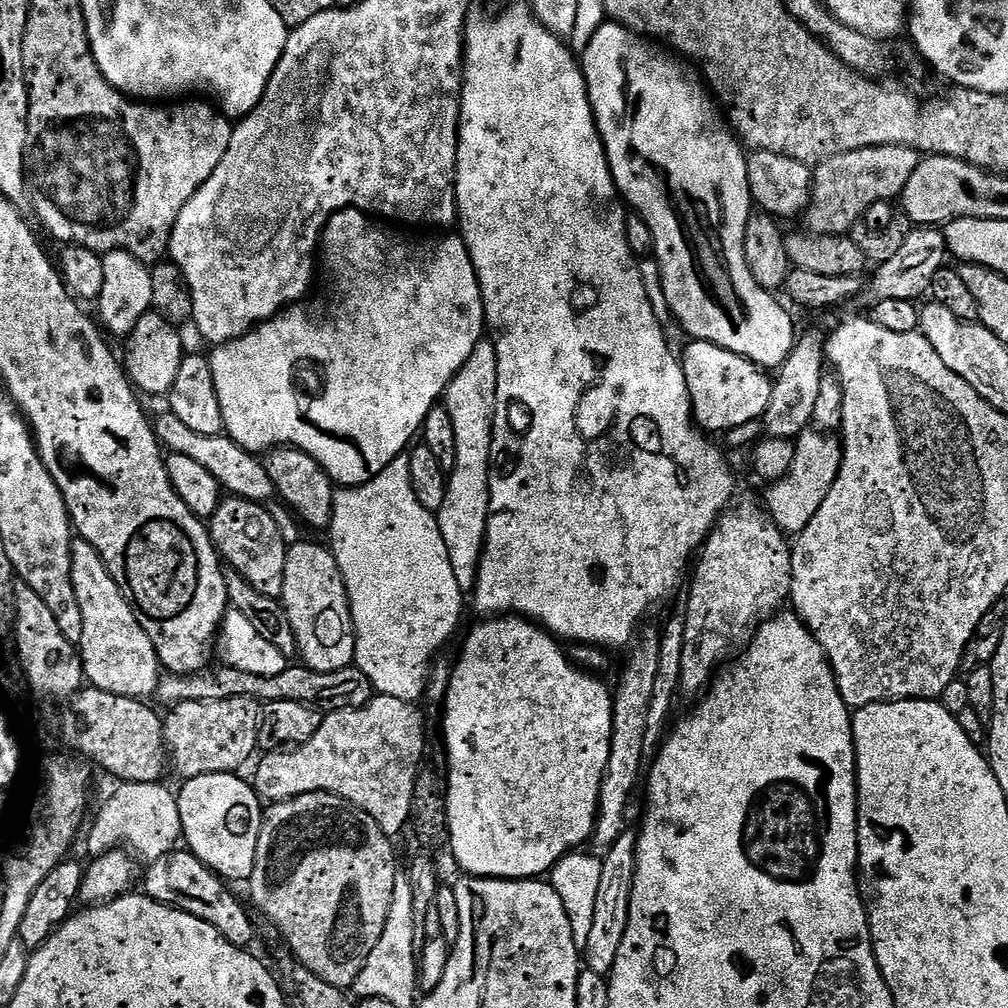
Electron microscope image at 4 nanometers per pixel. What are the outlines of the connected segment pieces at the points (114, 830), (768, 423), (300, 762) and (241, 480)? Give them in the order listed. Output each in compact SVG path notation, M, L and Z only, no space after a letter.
M119 783L114 794L105 800L101 806L96 820L88 834L88 850L93 857L104 855L122 847L128 847L146 860L154 861L167 857L175 851L183 837L180 803L177 795L165 787L163 783Z
M801 335L786 363L780 365L774 376L770 406L764 412L762 425L769 437L777 440L792 440L799 437L812 424L818 392L826 375L826 344L816 336Z
M373 695L372 701L361 708L347 708L341 712L329 712L325 715L322 726L318 726L318 734L314 734L314 738L310 738L305 744L293 747L291 750L268 750L264 757L259 757L260 765L256 768L256 780L254 779L254 787L257 796L264 802L279 802L281 800L289 800L290 798L298 798L302 794L310 794L311 792L326 792L329 796L339 798L341 801L347 802L352 808L360 808L366 814L370 814L370 818L374 818L374 822L378 822L378 826L390 838L396 838L396 835L409 827L412 819L412 803L414 802L414 786L416 779L420 773L424 760L424 716L419 712L420 709L415 703L410 701L402 701L401 698L388 697L383 695Z
M171 410L165 411L165 416L155 417L154 427L157 440L169 453L186 454L188 458L202 462L202 466L206 466L231 495L241 496L244 500L261 502L268 502L271 496L277 495L268 473L267 463L259 455L248 452L240 444L235 444L231 436L198 434L190 430L190 426L186 426L186 422L182 422L182 418L178 418Z

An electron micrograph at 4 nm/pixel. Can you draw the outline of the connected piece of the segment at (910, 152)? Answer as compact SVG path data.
M901 144L870 146L862 150L850 150L850 154L838 154L815 165L812 177L812 201L808 203L807 231L830 236L851 233L875 204L883 200L903 197L910 174L918 170L921 153Z

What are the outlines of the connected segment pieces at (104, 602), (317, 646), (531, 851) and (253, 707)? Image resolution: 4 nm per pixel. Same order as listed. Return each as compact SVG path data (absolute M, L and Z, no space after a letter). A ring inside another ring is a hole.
M87 542L72 545L72 581L76 590L76 600L84 618L84 633L78 642L80 657L84 659L84 674L87 683L93 688L101 688L114 694L137 698L155 697L156 687L162 679L162 665L156 653L152 632L144 629L141 617L131 599L126 595L121 581L112 575L108 565L100 556L100 551Z
M300 540L288 549L286 586L282 603L296 635L296 647L303 667L316 672L333 672L353 667L355 658L355 623L347 584L331 547Z
M496 614L484 618L468 632L464 645L460 648L460 661L451 669L448 691L442 703L446 712L446 740L448 742L448 776L446 772L446 811L450 851L460 863L461 873L472 878L491 878L494 880L531 880L551 873L552 867L567 856L570 850L587 845L596 828L596 815L600 812L600 791L606 774L606 762L610 762L612 746L611 687L603 684L599 675L585 671L563 652L561 641L549 634L539 624L515 614Z
M226 698L225 700L203 700L202 702L182 702L181 704L171 705L169 716L166 716L165 735L170 749L170 760L174 765L174 772L180 775L184 780L193 780L202 774L218 774L219 772L231 772L233 774L241 771L240 767L251 758L252 755L257 755L256 747L262 744L262 704L261 701L254 698Z

